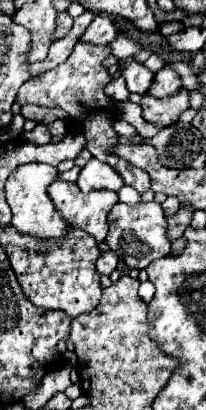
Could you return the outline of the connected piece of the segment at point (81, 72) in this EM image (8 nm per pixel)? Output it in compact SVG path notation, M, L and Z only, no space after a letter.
M78 41L70 53L70 57L58 65L54 71L48 71L46 75L40 75L38 79L28 79L20 89L18 89L18 97L16 101L20 105L26 103L34 103L34 105L42 105L42 107L58 107L64 109L66 113L70 113L68 121L72 121L76 125L76 129L86 135L86 149L100 161L106 161L110 167L114 167L114 171L118 171L118 175L124 179L126 185L134 187L140 195L144 191L150 189L150 177L146 171L136 169L134 165L126 163L124 159L118 159L116 155L106 155L106 149L112 145L118 145L118 135L112 129L112 119L116 117L116 103L106 97L104 87L110 81L108 69L102 65L104 57L110 55L108 45L106 47L92 47L88 43Z

